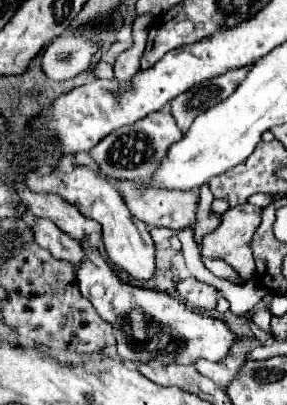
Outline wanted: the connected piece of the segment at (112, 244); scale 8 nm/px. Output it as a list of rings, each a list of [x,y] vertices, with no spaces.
[[[76,165],[72,169],[46,167],[26,173],[26,187],[34,193],[58,193],[62,199],[72,203],[84,217],[94,219],[102,225],[102,239],[106,253],[114,265],[132,277],[148,279],[154,273],[154,241],[150,237],[148,225],[138,221],[126,207],[122,195],[116,191],[110,179],[100,177],[88,165]]]

